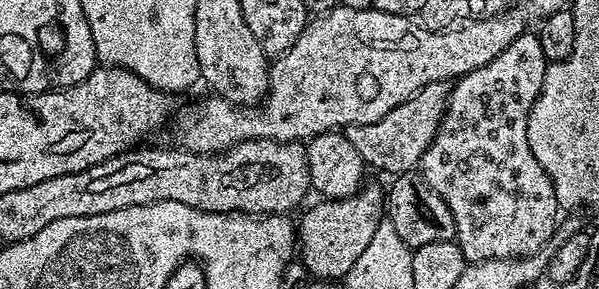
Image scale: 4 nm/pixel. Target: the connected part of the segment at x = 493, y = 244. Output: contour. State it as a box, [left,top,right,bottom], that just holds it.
[421,35,561,263]

